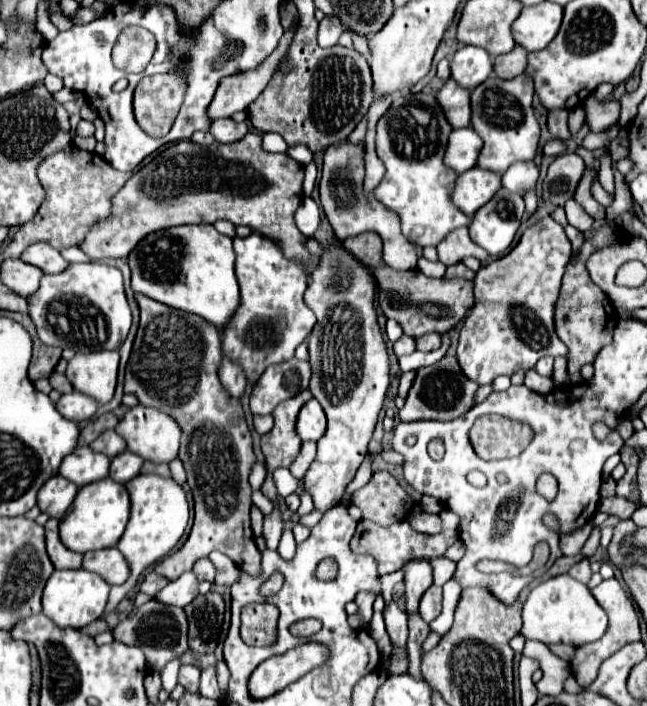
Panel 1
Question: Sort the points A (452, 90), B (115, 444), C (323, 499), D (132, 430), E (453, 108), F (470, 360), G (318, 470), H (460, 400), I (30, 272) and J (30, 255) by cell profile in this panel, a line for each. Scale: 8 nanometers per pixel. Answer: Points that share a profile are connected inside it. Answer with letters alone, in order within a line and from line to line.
A E
B
C G
D
F
H
I
J

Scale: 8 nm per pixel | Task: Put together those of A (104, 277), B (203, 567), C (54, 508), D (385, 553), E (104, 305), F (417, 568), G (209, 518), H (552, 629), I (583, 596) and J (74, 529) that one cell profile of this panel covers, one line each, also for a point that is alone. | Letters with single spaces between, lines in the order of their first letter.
A E
B
C
D
F
G
H I
J

